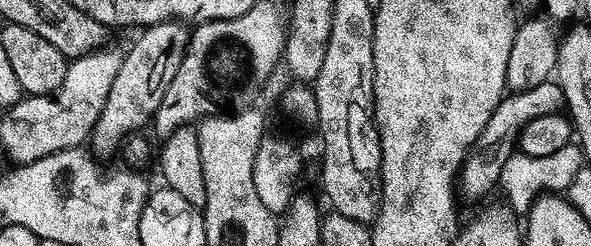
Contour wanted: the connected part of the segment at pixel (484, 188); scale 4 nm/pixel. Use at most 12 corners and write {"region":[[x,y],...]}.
{"region":[[549,80],[500,99],[458,175],[461,199],[497,189],[526,124],[565,109]]}

